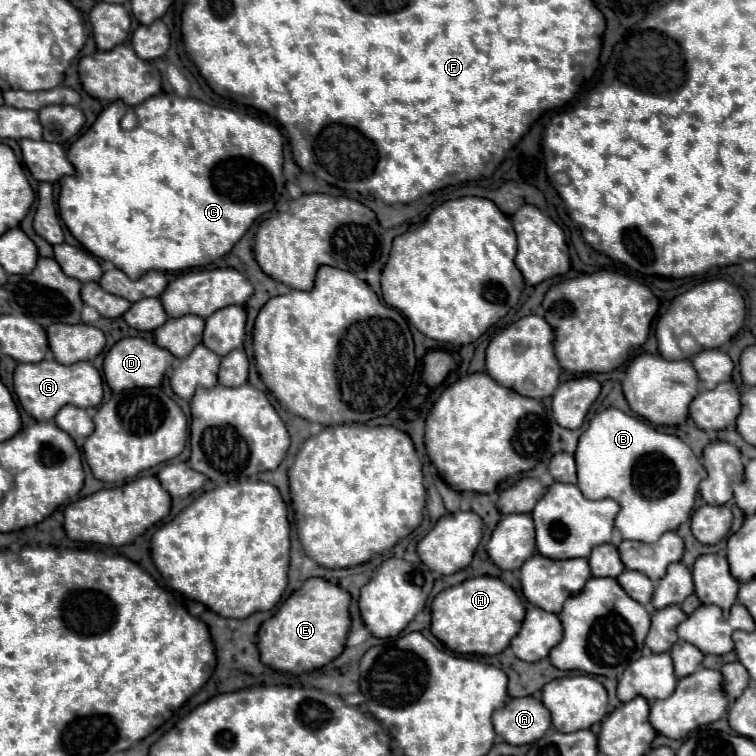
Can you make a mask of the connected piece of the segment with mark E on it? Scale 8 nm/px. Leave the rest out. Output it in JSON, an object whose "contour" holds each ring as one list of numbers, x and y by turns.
{"contour":[[324,578,306,580,302,588,290,594,290,598,280,606,280,610,260,626,260,660,274,670,290,674,302,674,326,666,344,650,346,634,350,630,348,604,350,594,340,586]]}

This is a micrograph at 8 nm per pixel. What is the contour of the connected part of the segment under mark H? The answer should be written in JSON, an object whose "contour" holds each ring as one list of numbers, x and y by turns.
{"contour":[[478,576,442,590,432,600,432,634,456,654,492,656,508,648,520,630,524,612,524,604,506,582,492,576]]}

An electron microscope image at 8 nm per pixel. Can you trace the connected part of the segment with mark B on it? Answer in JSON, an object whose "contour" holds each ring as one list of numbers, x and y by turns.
{"contour":[[606,408,590,420,574,458,584,496,614,498,620,504,616,528,622,538,638,542,656,542,664,532,688,522,698,484,706,476,702,462,678,436,658,432,618,408]]}

